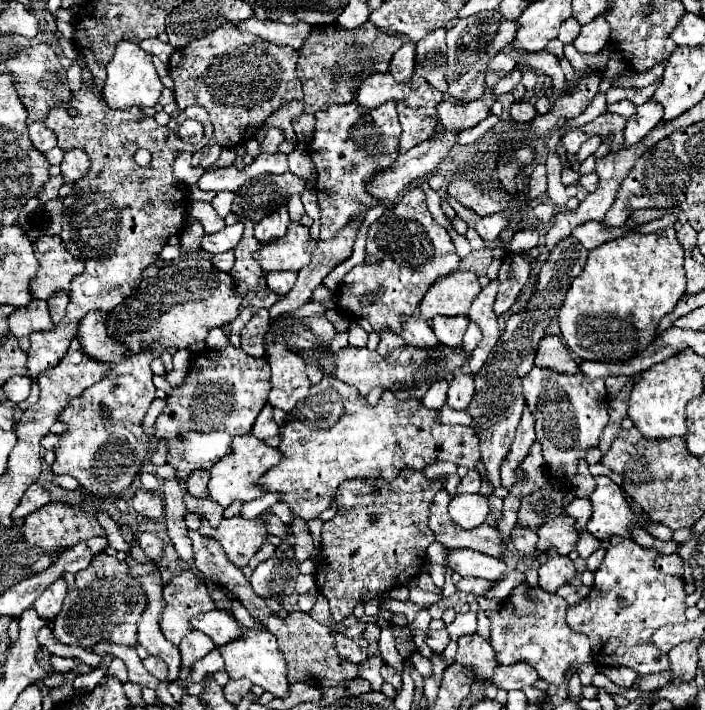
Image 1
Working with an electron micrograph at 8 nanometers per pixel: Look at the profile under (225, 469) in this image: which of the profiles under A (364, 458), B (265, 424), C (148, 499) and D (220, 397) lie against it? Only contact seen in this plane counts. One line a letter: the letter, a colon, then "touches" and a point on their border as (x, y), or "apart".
A: touches (270, 469)
B: touches (255, 436)
C: apart
D: touches (229, 449)

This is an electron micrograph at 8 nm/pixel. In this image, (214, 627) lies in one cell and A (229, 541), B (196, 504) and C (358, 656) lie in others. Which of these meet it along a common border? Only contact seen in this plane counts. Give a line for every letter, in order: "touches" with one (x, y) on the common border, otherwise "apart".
A: apart
B: apart
C: apart

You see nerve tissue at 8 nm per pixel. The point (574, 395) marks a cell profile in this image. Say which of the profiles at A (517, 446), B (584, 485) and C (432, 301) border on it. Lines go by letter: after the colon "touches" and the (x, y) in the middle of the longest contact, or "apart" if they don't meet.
A: touches (534, 419)
B: touches (576, 473)
C: apart

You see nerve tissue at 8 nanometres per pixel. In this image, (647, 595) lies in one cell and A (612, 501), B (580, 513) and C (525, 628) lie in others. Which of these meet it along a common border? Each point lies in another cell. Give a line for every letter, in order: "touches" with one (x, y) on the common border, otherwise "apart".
A: touches (620, 535)
B: apart
C: touches (579, 632)

